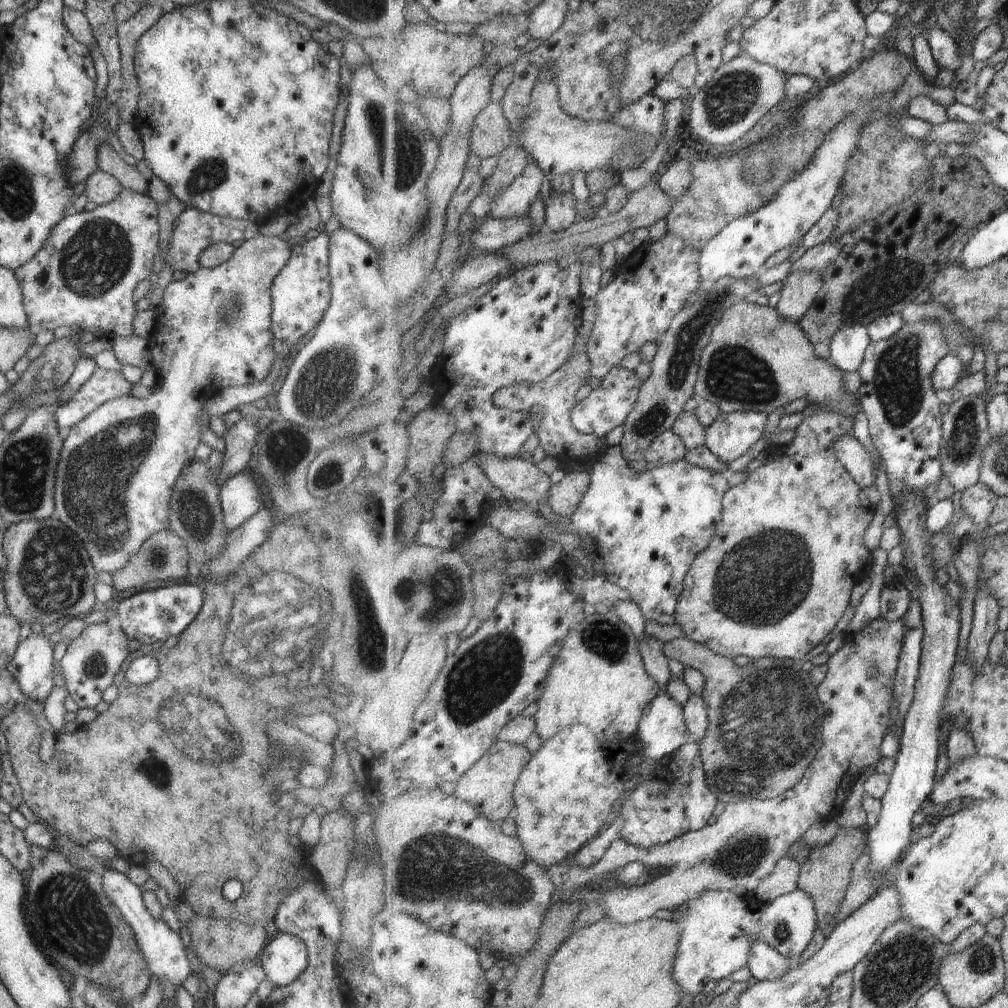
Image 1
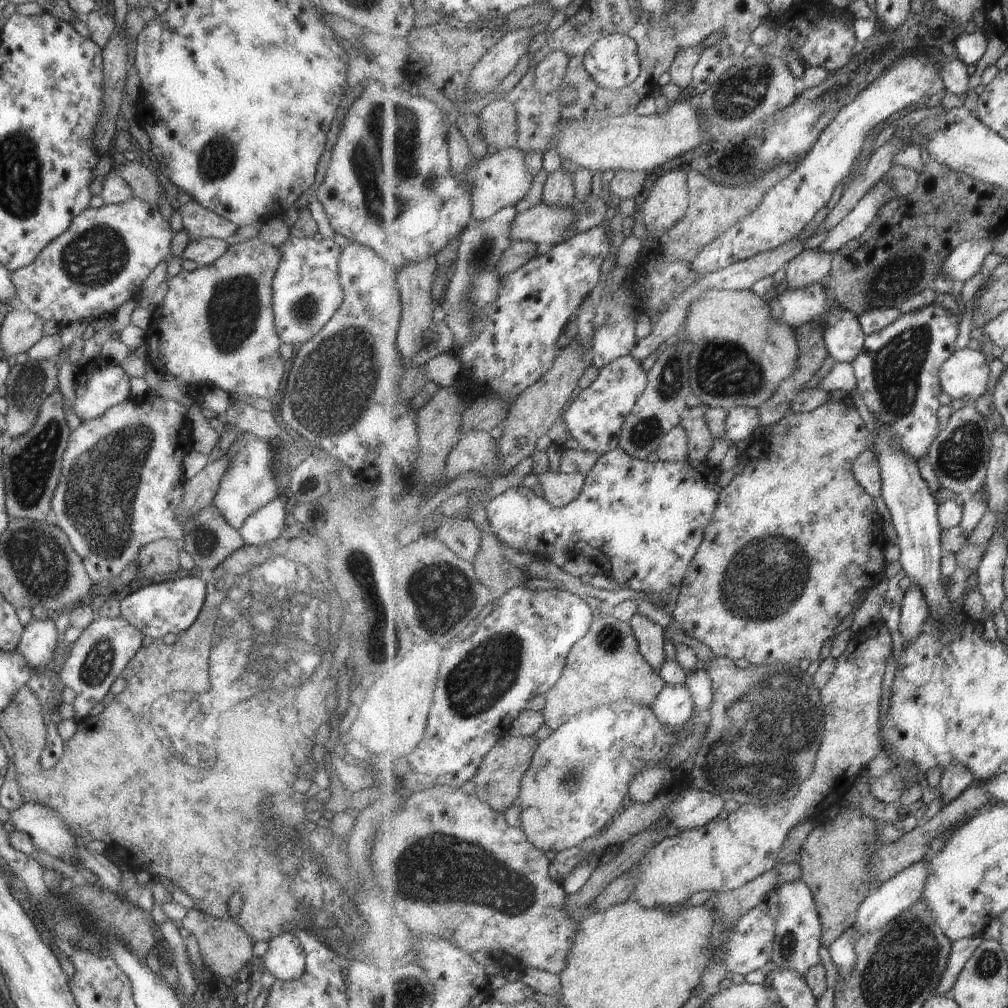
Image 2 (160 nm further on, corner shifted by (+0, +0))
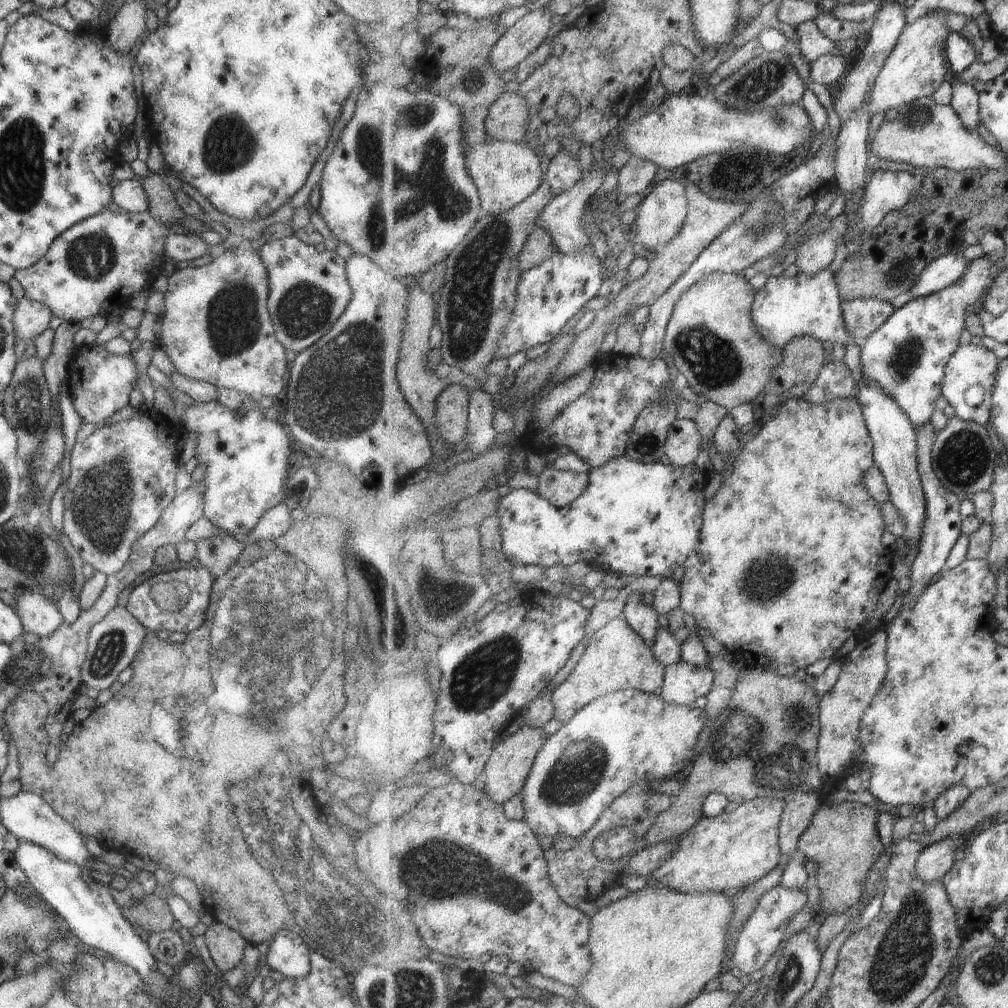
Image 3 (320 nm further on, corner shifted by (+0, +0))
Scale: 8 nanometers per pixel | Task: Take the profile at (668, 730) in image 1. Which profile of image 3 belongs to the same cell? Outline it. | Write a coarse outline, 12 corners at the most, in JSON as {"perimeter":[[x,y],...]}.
{"perimeter":[[681,659],[665,669],[659,694],[670,703],[692,705],[715,686],[709,665]]}

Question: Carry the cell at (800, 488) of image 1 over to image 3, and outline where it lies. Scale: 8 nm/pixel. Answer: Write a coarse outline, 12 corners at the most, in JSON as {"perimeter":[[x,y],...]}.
{"perimeter":[[858,398],[735,452],[680,606],[749,668],[833,659],[894,578]]}

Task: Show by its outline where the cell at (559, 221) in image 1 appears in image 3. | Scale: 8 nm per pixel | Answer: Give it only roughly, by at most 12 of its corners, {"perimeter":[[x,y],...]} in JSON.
{"perimeter":[[560,148],[545,180],[555,196],[581,180],[577,156]]}

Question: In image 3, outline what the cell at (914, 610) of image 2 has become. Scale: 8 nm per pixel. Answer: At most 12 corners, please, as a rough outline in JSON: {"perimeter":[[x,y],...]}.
{"perimeter":[[918,430],[926,520],[912,564],[918,597],[962,534],[962,503],[932,466],[936,431]]}

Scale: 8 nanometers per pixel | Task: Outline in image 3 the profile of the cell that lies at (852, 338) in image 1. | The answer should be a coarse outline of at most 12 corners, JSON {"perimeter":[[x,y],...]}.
{"perimeter":[[837,276],[768,277],[751,316],[784,349],[811,335],[845,344]]}

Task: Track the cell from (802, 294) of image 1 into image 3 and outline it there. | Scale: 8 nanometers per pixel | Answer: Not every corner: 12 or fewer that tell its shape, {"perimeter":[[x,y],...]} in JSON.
{"perimeter":[[829,230],[797,248],[799,271],[816,275],[831,266],[837,242]]}

